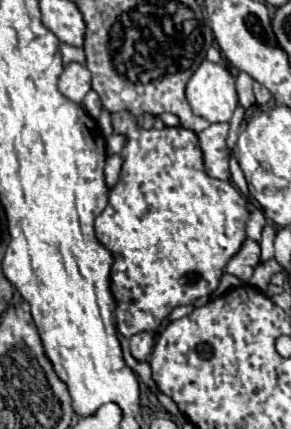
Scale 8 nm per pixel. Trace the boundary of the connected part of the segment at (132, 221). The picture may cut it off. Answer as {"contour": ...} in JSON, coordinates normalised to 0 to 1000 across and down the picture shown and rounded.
{"contour":[[[433,256],[385,266],[385,298],[392,312],[433,317],[433,336],[412,354],[426,382],[412,424],[378,448],[371,480],[330,508],[330,555],[392,601],[378,662],[399,699],[399,760],[419,783],[447,788],[495,769],[543,769],[557,746],[605,713],[660,709],[749,671],[777,615],[845,559],[838,531],[859,494],[845,462],[797,424],[763,424],[708,406],[680,317],[660,303],[619,303],[625,294],[495,303],[467,294],[467,275]]]}

